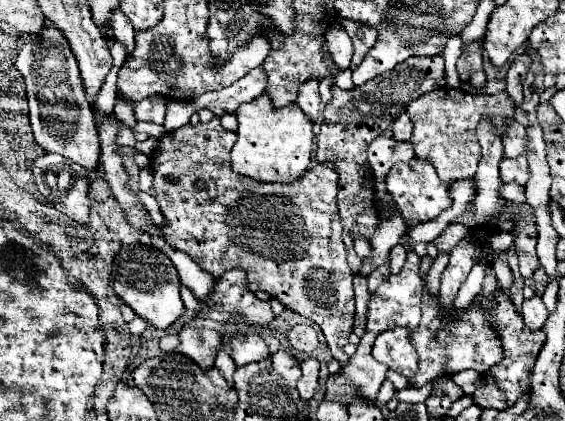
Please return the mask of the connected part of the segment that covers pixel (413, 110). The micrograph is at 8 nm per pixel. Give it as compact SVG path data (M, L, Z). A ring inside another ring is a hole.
M439 88L423 94L407 106L407 114L413 122L411 144L415 146L415 156L431 162L437 170L437 176L443 182L455 182L471 178L481 160L481 146L477 140L477 124L483 115L488 115L494 125L493 132L501 139L506 132L506 119L514 118L513 100L507 92L485 96L463 92L461 88Z

